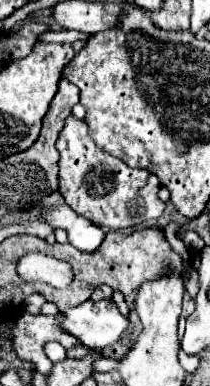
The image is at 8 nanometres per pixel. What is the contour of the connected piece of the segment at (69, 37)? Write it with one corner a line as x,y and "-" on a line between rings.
48,31
42,35
40,41
64,41
64,43
74,43
74,41
88,41
90,35
86,33
76,33
76,31

